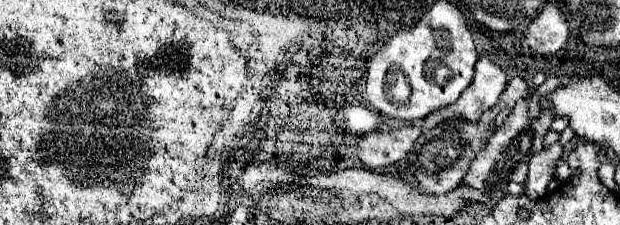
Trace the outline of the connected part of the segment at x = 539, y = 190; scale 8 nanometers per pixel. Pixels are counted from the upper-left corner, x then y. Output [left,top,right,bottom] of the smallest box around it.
[523,144,563,200]

